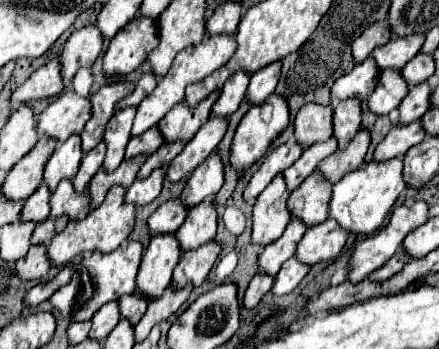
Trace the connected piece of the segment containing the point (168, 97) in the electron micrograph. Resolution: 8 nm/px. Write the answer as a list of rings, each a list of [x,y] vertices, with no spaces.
[[[235,35],[233,37],[205,37],[201,43],[197,45],[191,45],[183,51],[177,53],[169,73],[165,77],[159,79],[157,87],[139,103],[137,107],[137,115],[135,115],[135,123],[133,123],[133,131],[131,135],[141,135],[143,131],[155,127],[169,109],[173,109],[173,105],[177,105],[183,97],[185,97],[185,87],[189,83],[195,83],[195,81],[203,81],[207,75],[211,75],[215,69],[223,67],[231,55],[235,53],[237,49],[237,41],[235,41]]]

